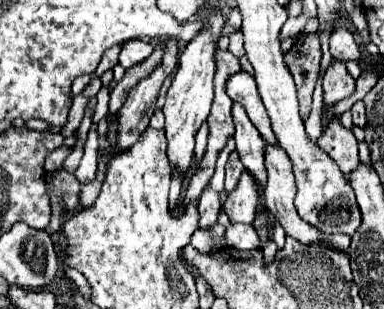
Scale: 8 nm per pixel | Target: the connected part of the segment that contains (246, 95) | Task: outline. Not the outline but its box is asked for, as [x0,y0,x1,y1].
[226,71,276,143]

